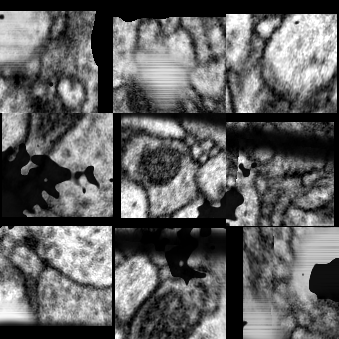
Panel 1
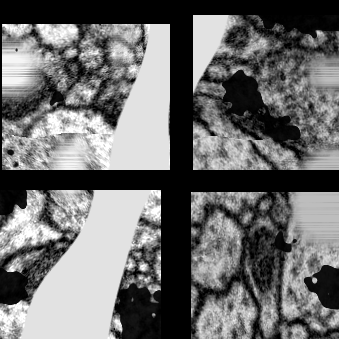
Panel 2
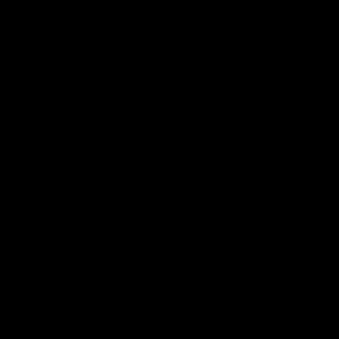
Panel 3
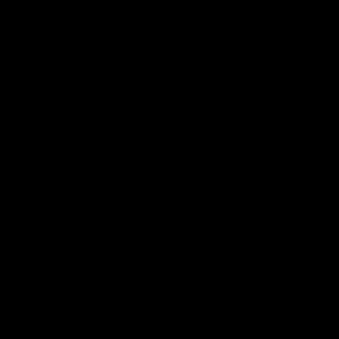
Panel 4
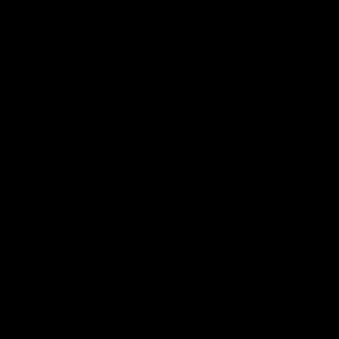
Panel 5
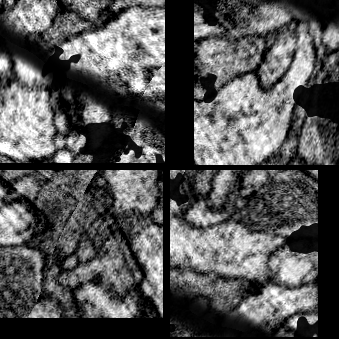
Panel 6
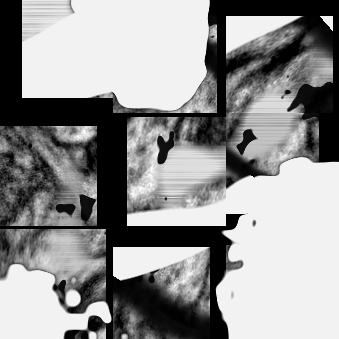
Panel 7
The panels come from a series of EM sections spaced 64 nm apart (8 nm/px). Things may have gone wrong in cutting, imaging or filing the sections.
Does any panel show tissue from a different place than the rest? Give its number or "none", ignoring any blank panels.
6

